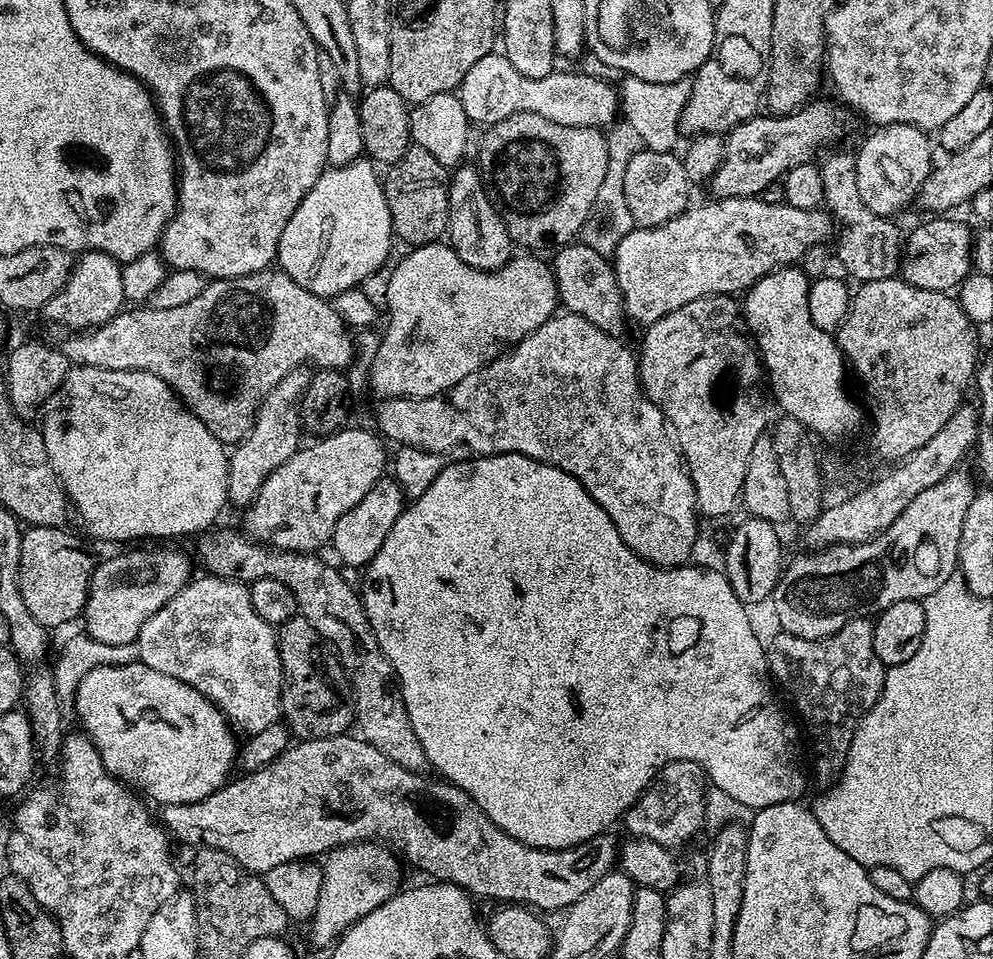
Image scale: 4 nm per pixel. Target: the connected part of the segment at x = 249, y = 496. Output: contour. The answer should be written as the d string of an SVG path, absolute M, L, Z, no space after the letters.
M307 367L295 368L262 398L262 406L256 411L256 421L248 432L248 437L231 449L228 458L228 504L237 504L240 510L247 509L254 502L262 482L282 466L302 446L302 425L300 422L300 399L308 383L312 381L312 372Z

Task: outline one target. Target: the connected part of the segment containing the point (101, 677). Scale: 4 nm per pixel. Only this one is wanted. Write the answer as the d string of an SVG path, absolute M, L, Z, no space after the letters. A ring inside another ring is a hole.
M139 662L107 664L106 666L98 666L94 670L90 670L90 674L86 674L86 678L82 678L78 688L78 694L74 701L74 712L77 717L80 715L80 720L84 723L82 725L83 731L94 742L94 746L98 750L98 754L102 758L108 773L111 776L115 776L120 783L131 785L137 793L143 794L149 801L157 800L157 805L160 806L198 802L202 798L214 794L228 783L233 775L232 767L235 769L238 764L237 733L234 731L230 721L224 716L224 713L221 712L219 706L214 702L210 702L210 698L206 698L198 690L194 690L194 686L186 686L186 682L178 682L178 678L170 678L170 674L162 674L158 670L150 670L150 666Z

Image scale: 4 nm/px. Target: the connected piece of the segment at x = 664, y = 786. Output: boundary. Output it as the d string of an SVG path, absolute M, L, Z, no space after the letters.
M675 760L653 778L651 784L630 806L630 810L622 817L622 824L628 827L627 835L640 840L653 840L658 842L658 846L679 849L679 844L684 844L696 831L704 828L704 789L706 787L706 777L702 766L693 760Z

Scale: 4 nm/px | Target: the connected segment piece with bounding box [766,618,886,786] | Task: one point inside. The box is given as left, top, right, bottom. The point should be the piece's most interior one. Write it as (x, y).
(832, 681)

